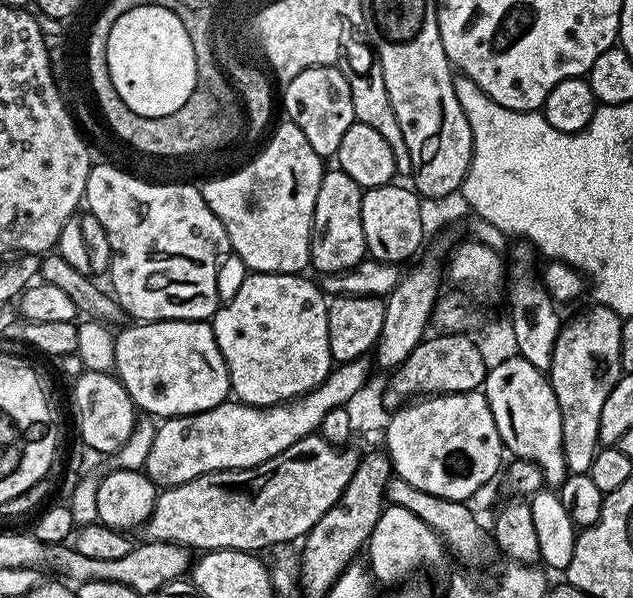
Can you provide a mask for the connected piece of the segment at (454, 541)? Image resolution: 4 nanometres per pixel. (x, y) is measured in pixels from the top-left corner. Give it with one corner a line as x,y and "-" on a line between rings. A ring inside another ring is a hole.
396,475
389,478
385,485
386,502
395,507
407,507
411,515
419,515
427,527
431,527
441,538
446,550
454,553
465,565
485,565
497,553
497,545
494,543
490,530
485,529
477,522
477,517
468,508
464,501
452,501
443,499
439,495
427,495
427,491
419,491
419,487
411,487
407,479

